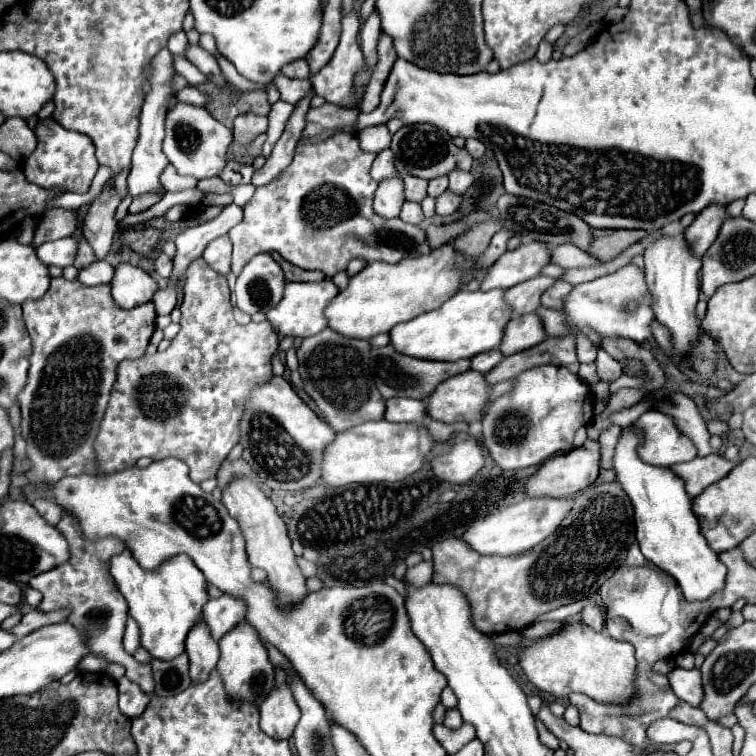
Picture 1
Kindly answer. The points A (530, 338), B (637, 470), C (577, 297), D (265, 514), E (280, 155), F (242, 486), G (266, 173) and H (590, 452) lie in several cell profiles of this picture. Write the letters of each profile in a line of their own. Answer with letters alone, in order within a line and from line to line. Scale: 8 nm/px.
A
B
C
D F
E G
H

